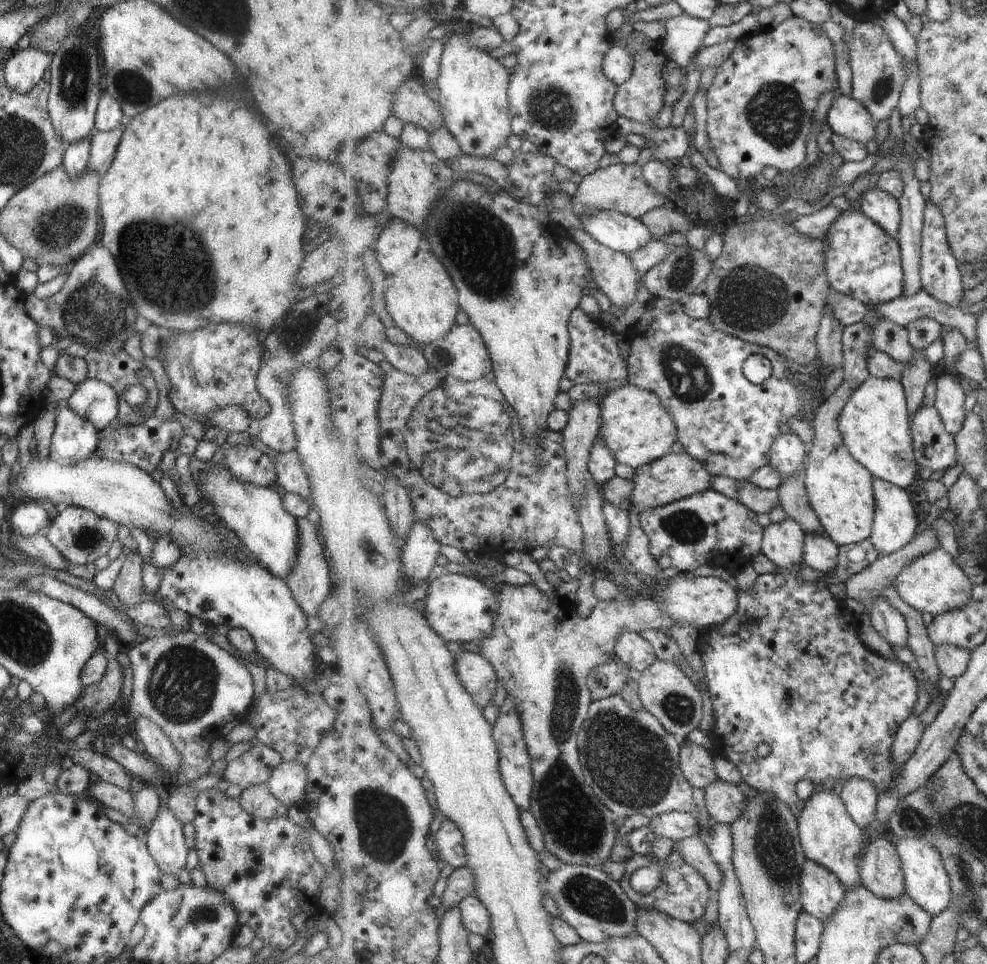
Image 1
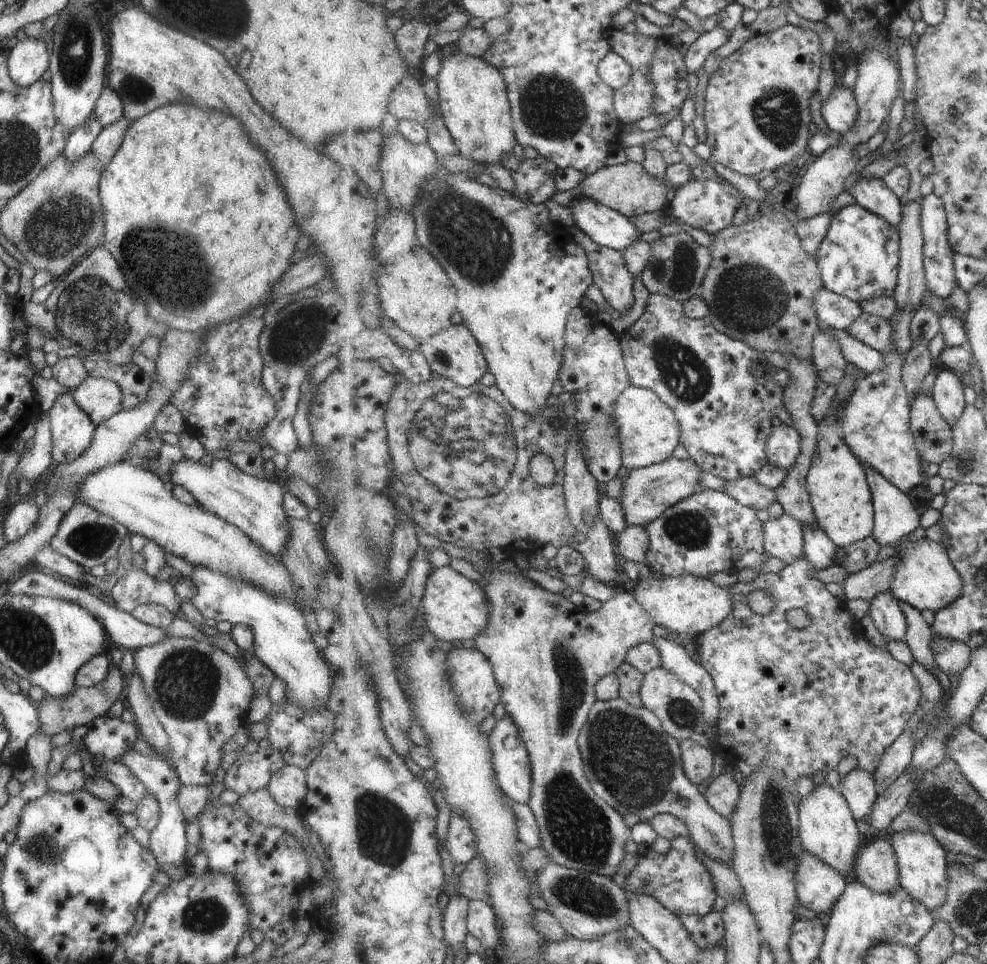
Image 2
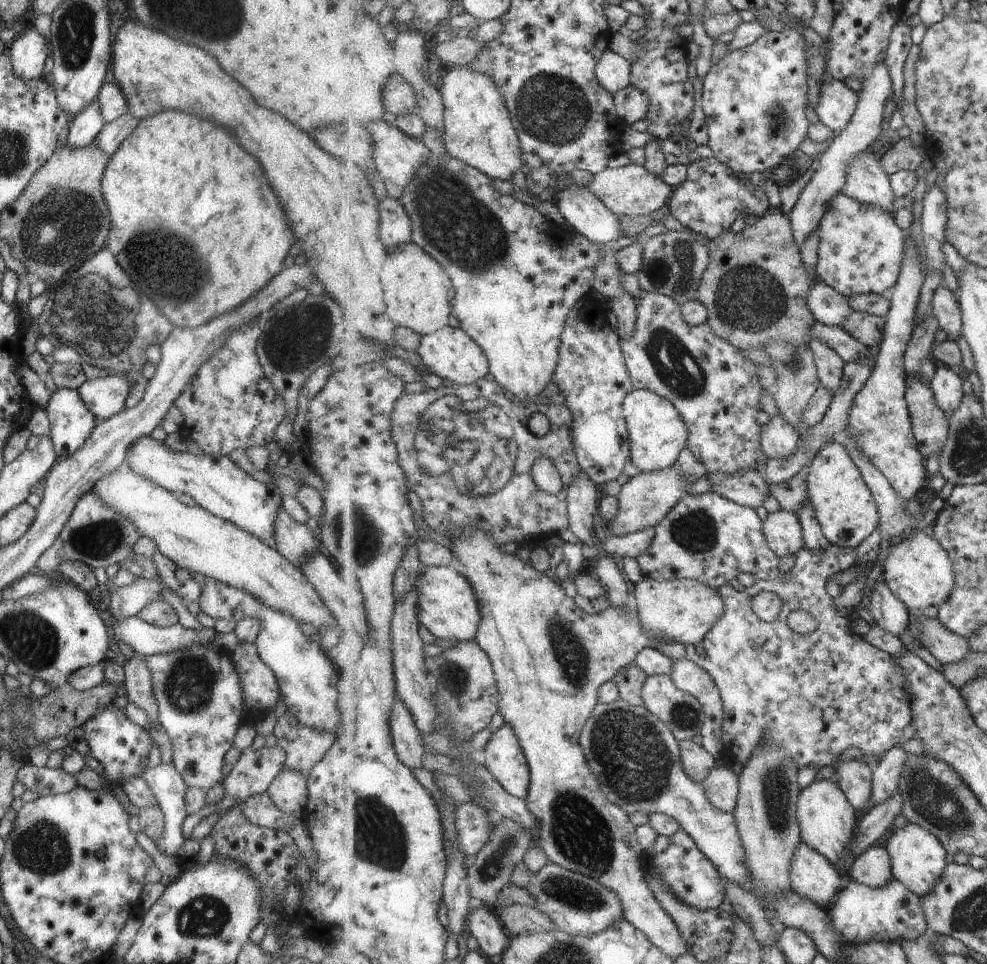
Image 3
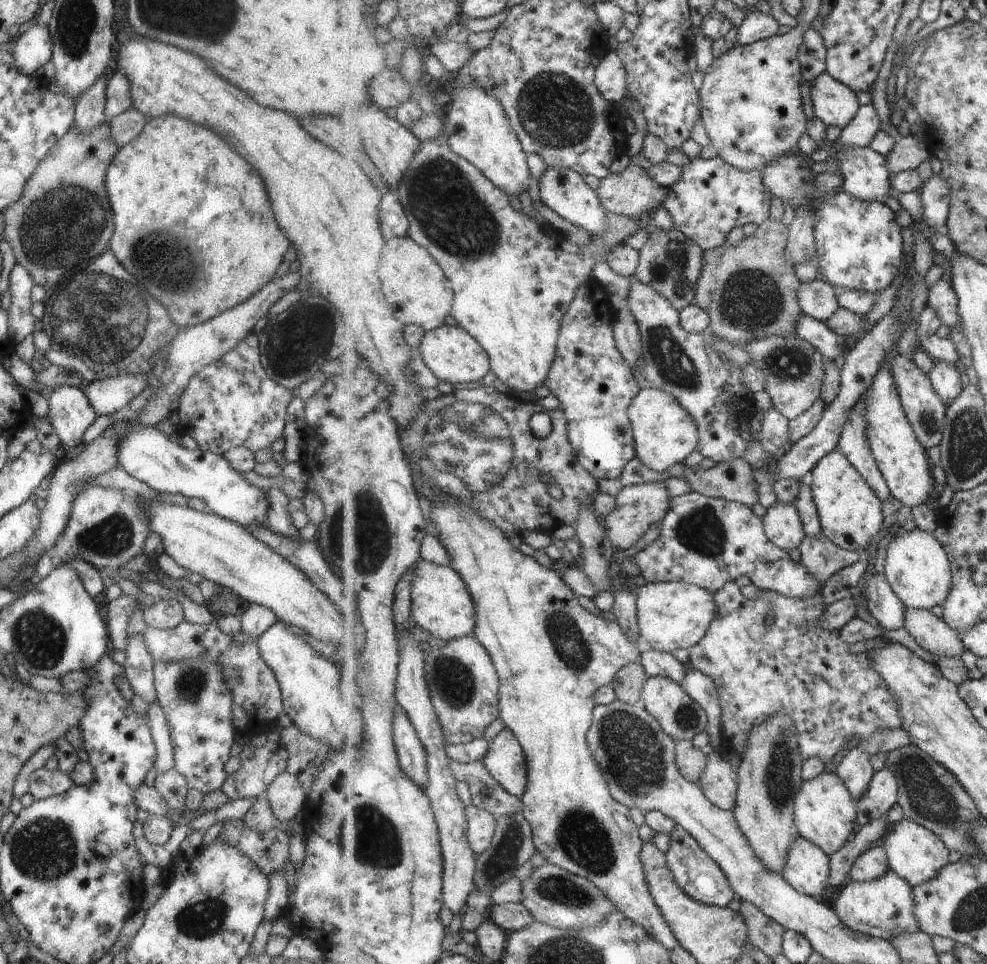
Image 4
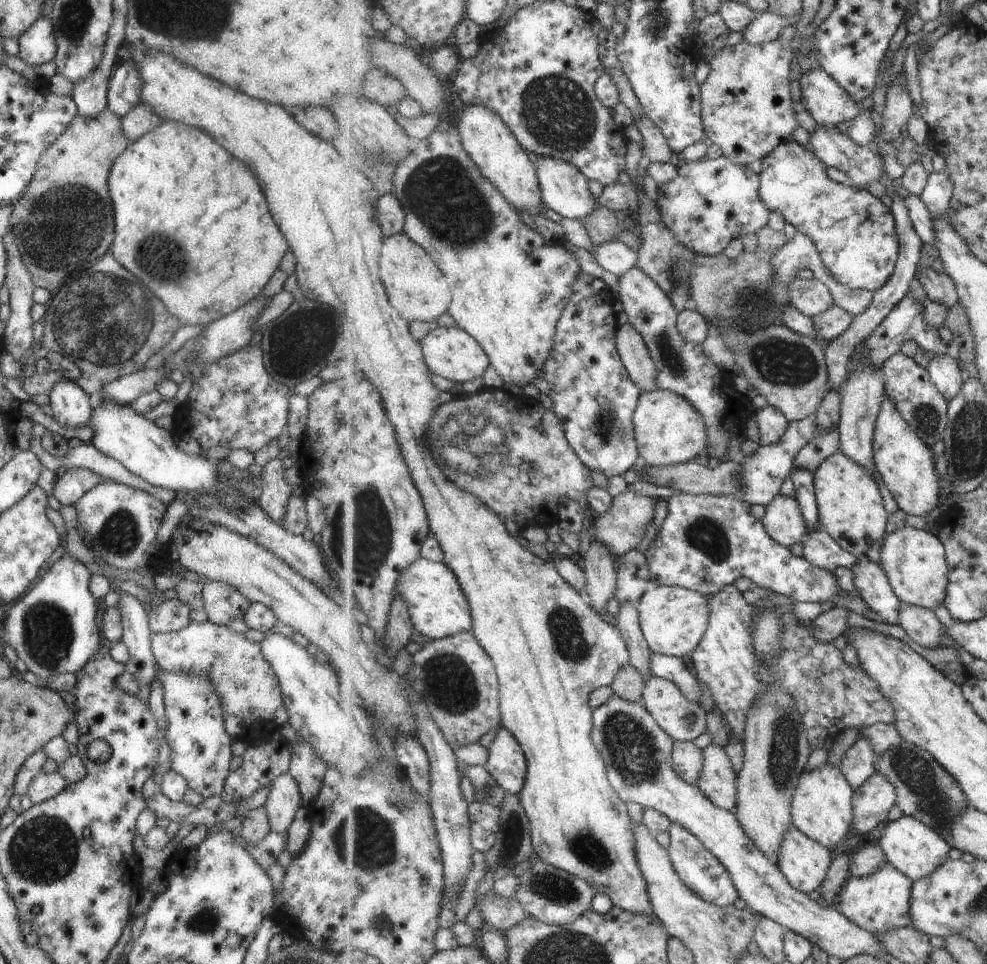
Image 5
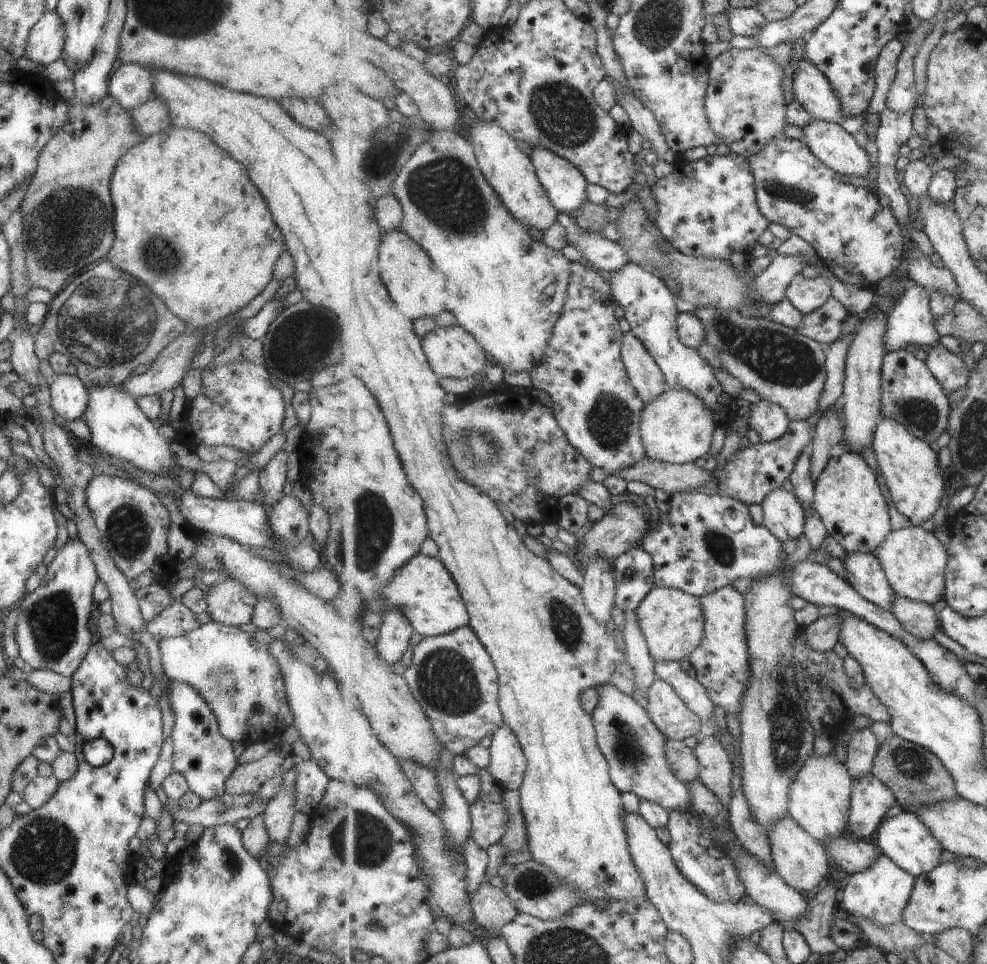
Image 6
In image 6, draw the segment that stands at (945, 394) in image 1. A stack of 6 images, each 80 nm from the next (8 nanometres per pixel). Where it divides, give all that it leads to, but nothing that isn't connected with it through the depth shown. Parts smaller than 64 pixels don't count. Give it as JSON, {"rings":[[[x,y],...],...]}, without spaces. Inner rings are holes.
{"rings":[[[941,342],[935,348],[926,351],[928,353],[925,361],[927,367],[946,392],[957,392],[967,386],[970,372],[967,364],[963,362],[962,356],[953,354]]]}

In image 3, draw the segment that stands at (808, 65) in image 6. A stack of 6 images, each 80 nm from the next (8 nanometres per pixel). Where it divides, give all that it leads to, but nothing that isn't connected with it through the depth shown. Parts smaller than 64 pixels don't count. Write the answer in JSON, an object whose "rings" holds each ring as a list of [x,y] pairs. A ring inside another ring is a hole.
{"rings":[[[833,78],[822,81],[819,92],[816,115],[838,134],[851,122],[860,96],[846,83]]]}

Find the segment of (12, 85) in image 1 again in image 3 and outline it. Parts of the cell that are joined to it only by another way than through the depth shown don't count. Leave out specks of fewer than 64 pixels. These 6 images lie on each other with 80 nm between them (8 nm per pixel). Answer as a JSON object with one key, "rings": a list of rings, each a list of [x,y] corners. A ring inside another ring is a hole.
{"rings":[[[34,26],[24,29],[6,46],[6,53],[10,58],[12,73],[15,76],[23,80],[42,76],[41,69],[49,49],[45,38]]]}

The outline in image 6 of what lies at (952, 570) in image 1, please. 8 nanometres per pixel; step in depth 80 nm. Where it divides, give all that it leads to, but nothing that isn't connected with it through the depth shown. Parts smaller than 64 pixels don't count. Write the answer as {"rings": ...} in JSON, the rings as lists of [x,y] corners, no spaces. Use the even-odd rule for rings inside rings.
{"rings":[[[911,524],[907,528],[892,531],[890,537],[874,554],[882,563],[897,596],[915,602],[925,602],[931,606],[946,598],[946,572],[950,556],[945,539],[939,538],[937,534]]]}

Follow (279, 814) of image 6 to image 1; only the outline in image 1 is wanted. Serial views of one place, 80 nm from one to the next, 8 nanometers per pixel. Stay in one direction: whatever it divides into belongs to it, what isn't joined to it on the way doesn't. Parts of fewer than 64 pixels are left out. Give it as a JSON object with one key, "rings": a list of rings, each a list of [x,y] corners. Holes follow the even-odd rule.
{"rings":[[[281,761],[266,780],[270,793],[286,807],[301,806],[305,792],[306,770],[304,765],[295,761]]]}

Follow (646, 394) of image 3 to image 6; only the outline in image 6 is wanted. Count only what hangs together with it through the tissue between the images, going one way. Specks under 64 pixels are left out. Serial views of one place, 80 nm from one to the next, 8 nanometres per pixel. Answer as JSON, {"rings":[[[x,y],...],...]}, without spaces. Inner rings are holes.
{"rings":[[[668,389],[643,408],[641,426],[646,457],[665,464],[687,465],[711,452],[715,430],[720,421],[705,402],[689,390]]]}

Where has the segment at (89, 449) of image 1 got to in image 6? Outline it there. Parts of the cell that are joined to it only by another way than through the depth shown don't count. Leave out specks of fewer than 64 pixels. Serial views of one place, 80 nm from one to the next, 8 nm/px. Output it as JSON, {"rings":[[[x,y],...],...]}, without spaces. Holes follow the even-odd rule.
{"rings":[[[54,375],[48,381],[50,406],[66,421],[81,418],[87,408],[88,390],[76,376]]]}

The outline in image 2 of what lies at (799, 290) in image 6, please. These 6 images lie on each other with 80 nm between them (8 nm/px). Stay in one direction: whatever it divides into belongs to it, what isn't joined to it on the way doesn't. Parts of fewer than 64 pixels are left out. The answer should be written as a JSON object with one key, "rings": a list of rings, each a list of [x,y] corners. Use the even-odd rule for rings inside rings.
{"rings":[[[827,287],[818,290],[817,297],[814,298],[814,307],[822,324],[846,331],[863,313],[862,306],[858,302]]]}

